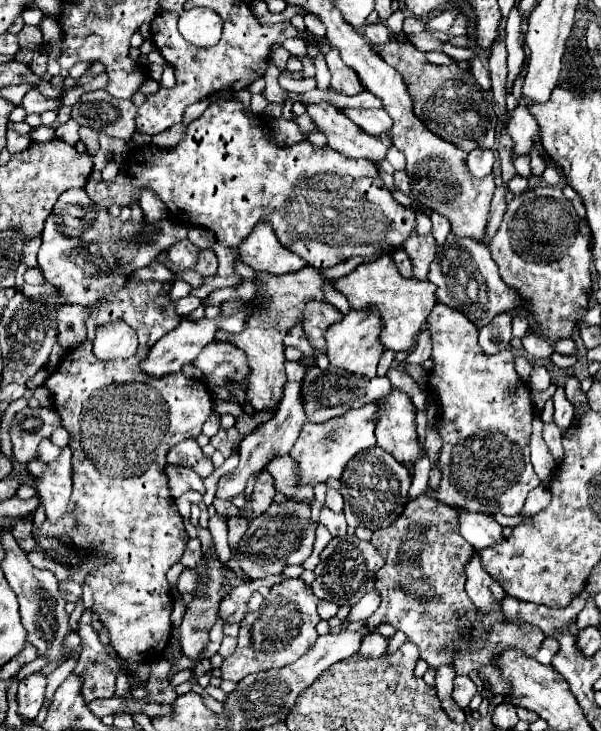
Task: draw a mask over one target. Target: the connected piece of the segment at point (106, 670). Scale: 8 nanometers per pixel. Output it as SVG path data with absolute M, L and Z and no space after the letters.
M79 625L77 633L81 637L81 659L75 667L75 673L83 673L85 677L85 701L111 697L115 693L115 679L119 671L123 671L121 659L107 655L105 647L99 641L99 635L91 625Z

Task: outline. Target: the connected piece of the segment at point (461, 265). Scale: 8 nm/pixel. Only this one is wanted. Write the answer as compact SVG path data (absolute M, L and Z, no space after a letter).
M453 233L451 239L439 247L439 255L435 255L431 263L429 281L437 285L437 297L441 303L461 311L477 327L487 325L499 313L515 311L519 303L519 295L503 283L497 263L489 253L489 245L477 239L459 239Z

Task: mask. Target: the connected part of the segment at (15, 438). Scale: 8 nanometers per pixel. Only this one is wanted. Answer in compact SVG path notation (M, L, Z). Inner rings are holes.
M25 407L23 411L19 411L9 431L15 459L23 465L37 459L39 443L43 439L49 439L57 427L61 427L61 417L59 413L55 413L55 409Z

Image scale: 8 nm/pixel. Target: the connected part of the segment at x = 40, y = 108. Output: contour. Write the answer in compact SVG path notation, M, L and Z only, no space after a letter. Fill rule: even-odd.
M31 89L23 101L21 101L21 107L27 111L27 113L43 113L47 109L59 109L59 101L57 99L47 99L41 95L39 89Z

